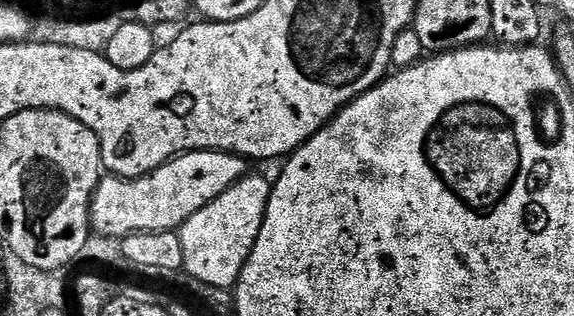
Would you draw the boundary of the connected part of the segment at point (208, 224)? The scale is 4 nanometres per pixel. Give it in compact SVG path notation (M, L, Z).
M241 176L220 198L208 202L204 210L196 210L192 218L185 220L178 232L180 246L184 246L185 272L208 287L233 289L244 270L244 262L248 262L248 254L252 254L252 246L256 246L256 238L260 238L271 187L271 181L262 176Z

